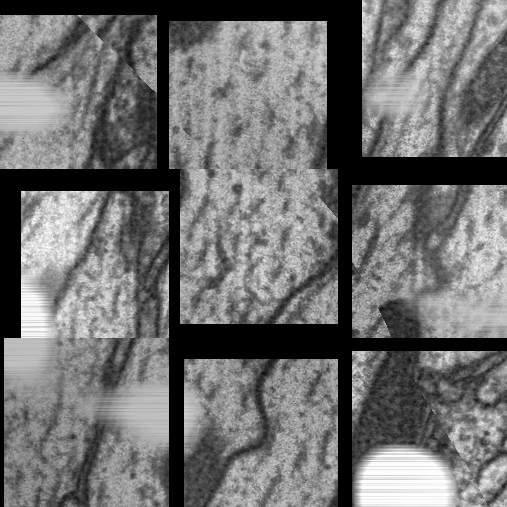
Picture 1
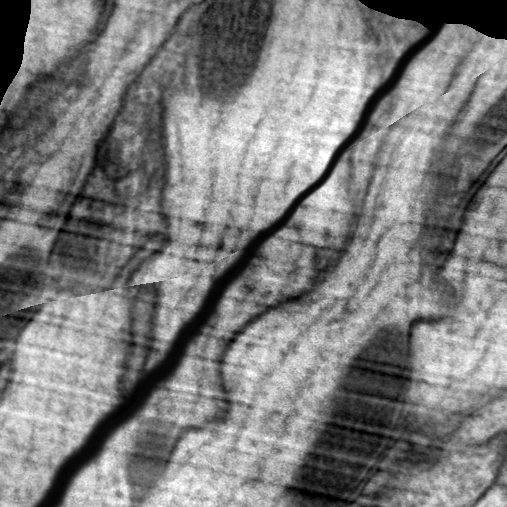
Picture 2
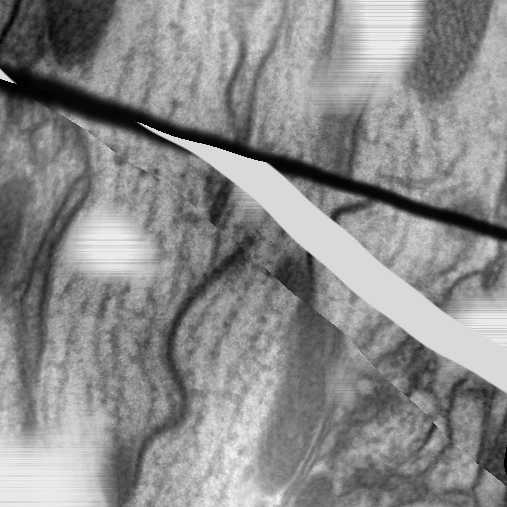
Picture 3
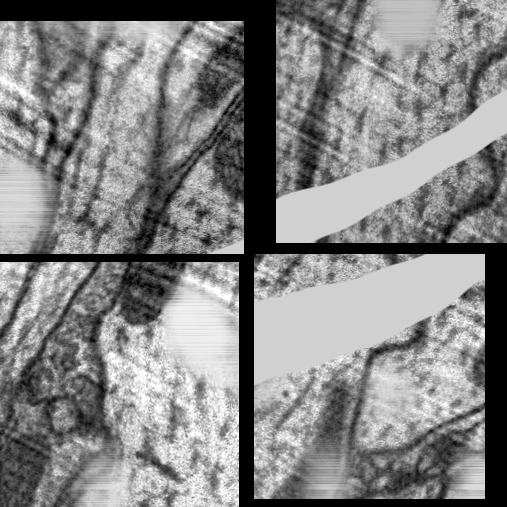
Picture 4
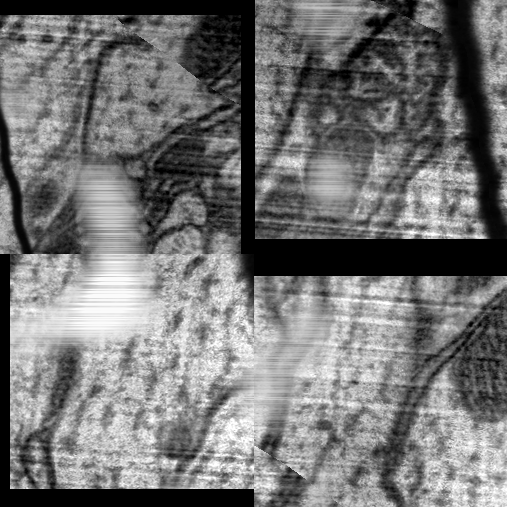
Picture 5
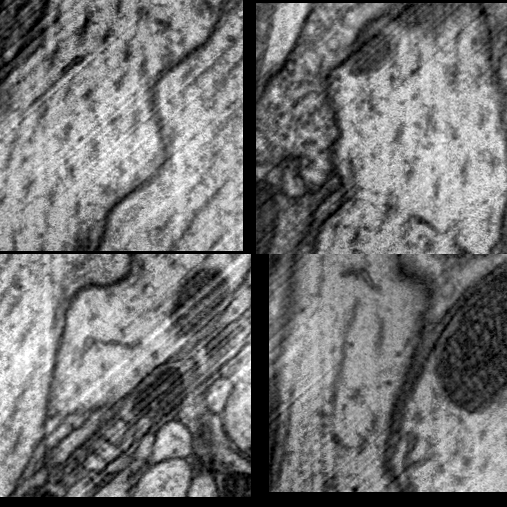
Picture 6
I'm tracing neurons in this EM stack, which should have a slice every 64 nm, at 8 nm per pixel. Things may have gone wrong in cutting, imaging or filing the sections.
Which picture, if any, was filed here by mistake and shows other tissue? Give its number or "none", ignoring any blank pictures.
none

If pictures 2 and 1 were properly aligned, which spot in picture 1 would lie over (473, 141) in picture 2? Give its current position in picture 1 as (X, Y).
(479, 87)

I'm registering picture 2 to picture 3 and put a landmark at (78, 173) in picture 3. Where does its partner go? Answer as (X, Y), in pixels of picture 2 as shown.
(159, 228)

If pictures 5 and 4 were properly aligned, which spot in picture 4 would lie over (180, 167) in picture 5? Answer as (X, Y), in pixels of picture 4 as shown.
(448, 462)

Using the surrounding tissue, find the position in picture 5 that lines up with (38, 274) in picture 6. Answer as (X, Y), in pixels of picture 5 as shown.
(71, 30)

